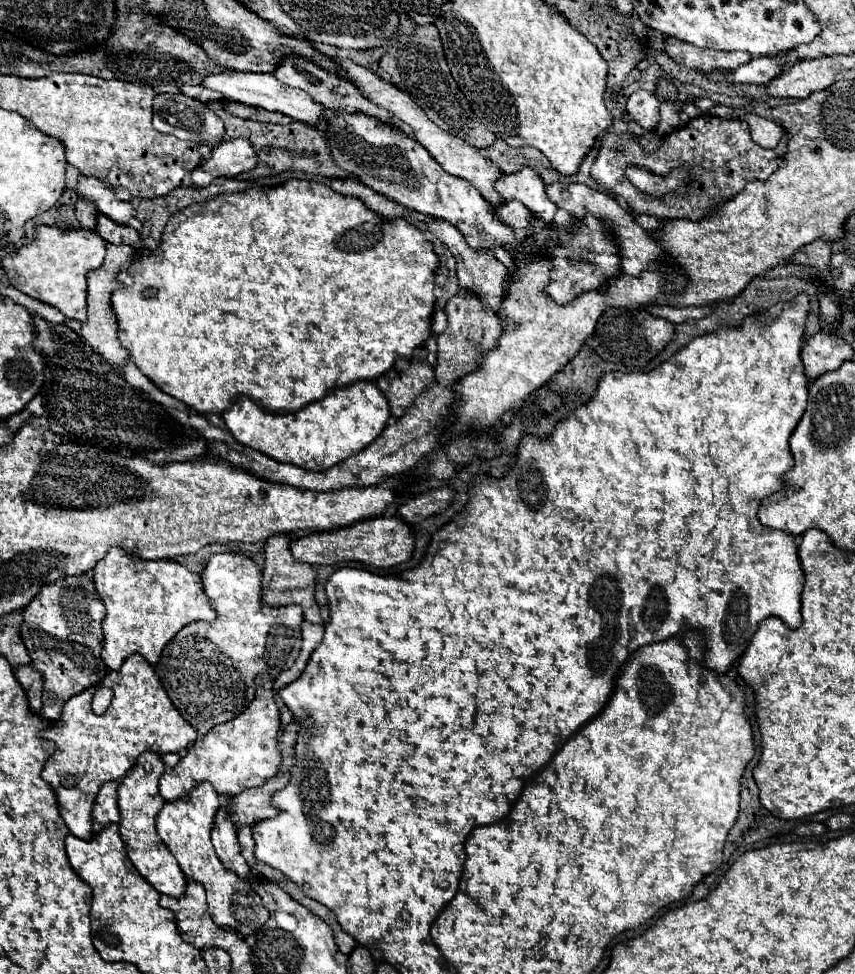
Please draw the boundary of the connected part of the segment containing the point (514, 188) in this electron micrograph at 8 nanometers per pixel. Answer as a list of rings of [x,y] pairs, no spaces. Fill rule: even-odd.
[[[523,168],[515,174],[503,174],[495,182],[495,190],[501,194],[503,200],[519,200],[529,210],[545,218],[545,222],[553,222],[557,206],[547,198],[545,182],[535,170]]]

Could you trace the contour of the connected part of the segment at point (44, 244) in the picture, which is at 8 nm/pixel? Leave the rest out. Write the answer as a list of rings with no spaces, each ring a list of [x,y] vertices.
[[[35,226],[35,238],[33,238],[27,246],[21,246],[15,254],[5,256],[5,258],[1,260],[1,266],[3,266],[5,276],[9,278],[9,284],[11,284],[11,286],[15,286],[17,290],[25,292],[27,296],[31,296],[31,298],[35,298],[35,300],[41,300],[41,302],[45,302],[45,304],[49,304],[49,306],[61,310],[67,318],[75,318],[75,320],[79,320],[79,322],[85,322],[85,320],[87,320],[87,282],[85,282],[85,276],[87,276],[89,270],[99,268],[99,266],[103,264],[103,258],[105,258],[105,240],[103,240],[95,230],[61,230],[61,228],[53,228],[53,226]]]

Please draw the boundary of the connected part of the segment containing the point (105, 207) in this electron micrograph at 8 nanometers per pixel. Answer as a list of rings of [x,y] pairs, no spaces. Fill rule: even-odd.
[[[79,176],[79,182],[75,186],[75,192],[81,200],[87,200],[91,204],[97,206],[97,210],[105,216],[109,216],[113,222],[119,224],[127,224],[135,212],[129,206],[129,202],[121,202],[111,190],[109,184],[99,180],[99,178],[87,178],[87,176]]]

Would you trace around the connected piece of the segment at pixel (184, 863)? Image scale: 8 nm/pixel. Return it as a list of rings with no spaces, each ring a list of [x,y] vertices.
[[[203,782],[201,786],[191,790],[191,794],[187,794],[185,798],[167,802],[163,806],[157,818],[157,834],[171,850],[171,854],[177,858],[187,880],[197,880],[207,890],[207,904],[211,918],[219,926],[229,926],[237,930],[243,938],[247,938],[255,934],[261,926],[265,926],[265,922],[269,920],[269,912],[265,910],[261,896],[253,890],[253,886],[241,880],[231,870],[227,870],[215,854],[215,848],[211,844],[211,830],[219,806],[221,802],[217,792],[213,790],[211,784]]]

